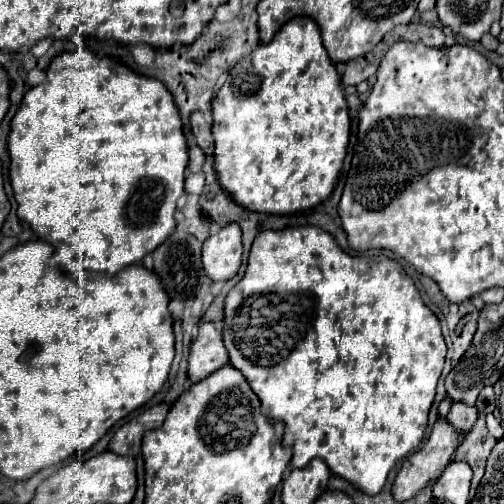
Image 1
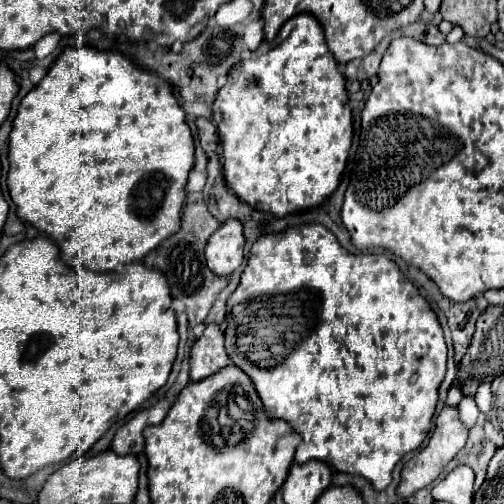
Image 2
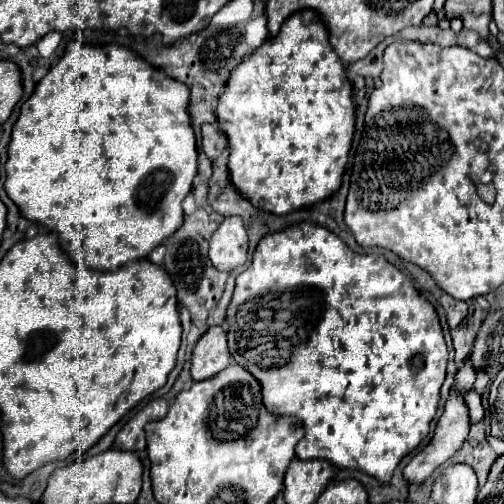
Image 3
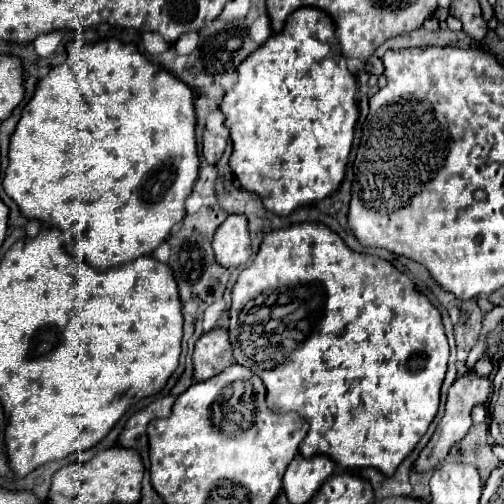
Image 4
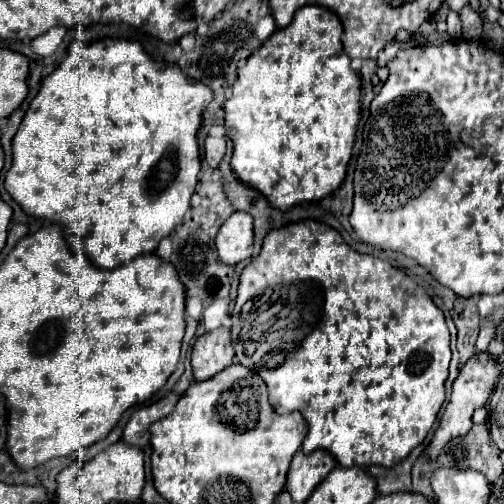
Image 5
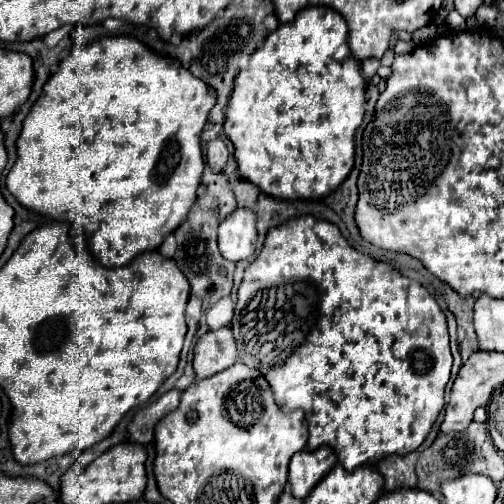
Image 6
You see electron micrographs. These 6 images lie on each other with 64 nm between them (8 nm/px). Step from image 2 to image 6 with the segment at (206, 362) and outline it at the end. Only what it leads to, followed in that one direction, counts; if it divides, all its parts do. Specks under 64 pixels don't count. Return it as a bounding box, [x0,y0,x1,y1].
[194,328,238,378]

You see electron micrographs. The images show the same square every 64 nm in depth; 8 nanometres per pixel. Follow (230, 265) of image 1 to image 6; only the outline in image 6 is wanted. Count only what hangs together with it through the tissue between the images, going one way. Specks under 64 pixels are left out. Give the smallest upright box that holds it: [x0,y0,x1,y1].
[218,208,256,262]

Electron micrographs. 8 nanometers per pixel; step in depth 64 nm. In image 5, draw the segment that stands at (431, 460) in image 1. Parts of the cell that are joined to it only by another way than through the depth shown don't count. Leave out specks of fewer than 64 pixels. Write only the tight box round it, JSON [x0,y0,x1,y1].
[424,354,500,460]

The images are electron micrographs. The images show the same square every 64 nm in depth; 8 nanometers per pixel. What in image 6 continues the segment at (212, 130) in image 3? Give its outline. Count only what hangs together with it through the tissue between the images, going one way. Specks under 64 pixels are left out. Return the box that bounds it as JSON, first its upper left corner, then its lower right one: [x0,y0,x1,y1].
[206,138,228,172]

